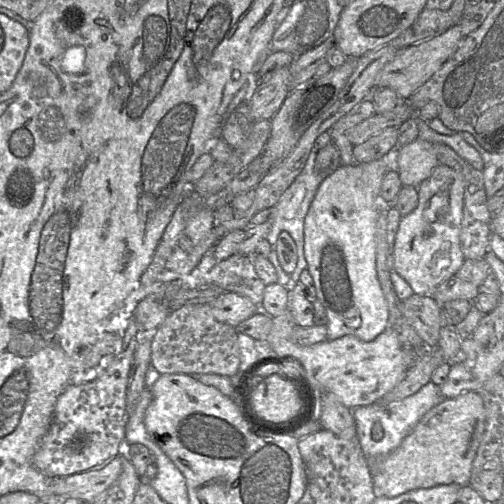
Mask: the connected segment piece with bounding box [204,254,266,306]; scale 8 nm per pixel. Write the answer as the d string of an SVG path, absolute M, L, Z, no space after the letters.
M233 255L218 262L204 278L204 286L216 286L223 292L245 296L261 306L265 284L259 278L249 256Z

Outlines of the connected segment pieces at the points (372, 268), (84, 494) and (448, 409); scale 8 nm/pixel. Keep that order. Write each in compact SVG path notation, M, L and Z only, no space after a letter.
M417 138L415 141L397 147L394 151L386 154L381 159L374 160L368 163L355 163L354 165L341 165L337 170L335 170L332 174L327 176L320 183L316 194L311 202L308 213L304 222L304 253L307 261L307 268L312 276L314 286L316 289L317 299L321 302L323 307L325 308L325 312L327 315L328 323L327 323L327 340L335 340L341 338L346 335L352 335L358 338L363 342L373 341L376 337L382 334L389 327L389 311L386 299L382 292L378 276L376 270L376 226L377 219L380 214L380 210L383 210L384 207L381 206L380 199L380 187L383 180L384 175L390 170L397 171L403 186L414 186L418 187L422 181L427 179L434 168L439 164L438 158L436 156L436 151L434 144L429 141Z
M121 454L102 465L79 473L49 477L48 488L51 493L61 497L76 498L90 502L108 489L121 473Z
M469 391L440 402L421 418L397 449L383 459L367 461L375 497L393 498L411 490L440 485L469 485L485 419L483 399L478 392Z

